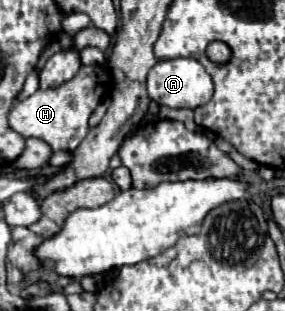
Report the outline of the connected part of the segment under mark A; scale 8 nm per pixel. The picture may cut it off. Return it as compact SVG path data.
M162 59L148 73L148 95L152 101L166 107L190 107L196 109L212 99L214 87L210 75L196 59Z

